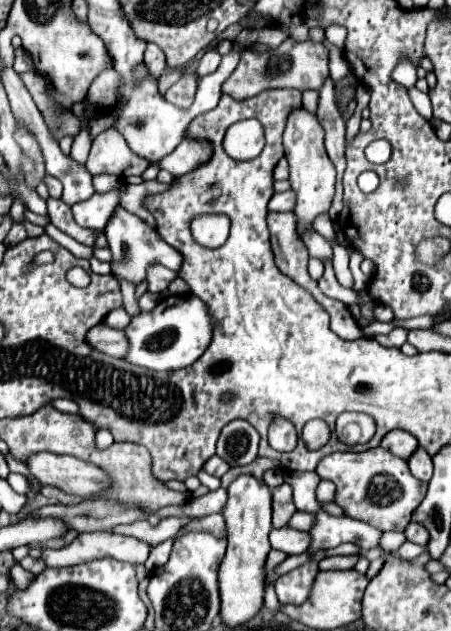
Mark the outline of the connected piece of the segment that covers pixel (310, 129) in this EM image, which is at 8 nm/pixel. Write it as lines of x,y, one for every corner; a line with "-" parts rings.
297,108
289,114
285,132
283,132
283,146
285,146
285,158
289,160
289,182
291,188
297,192
297,208
295,216
299,222
299,232
305,226
313,224
313,218
321,212
329,210
329,204
333,200
335,192
335,166
329,162
329,156
325,154
325,144
323,144
325,130
319,124
317,116
307,112
305,108

